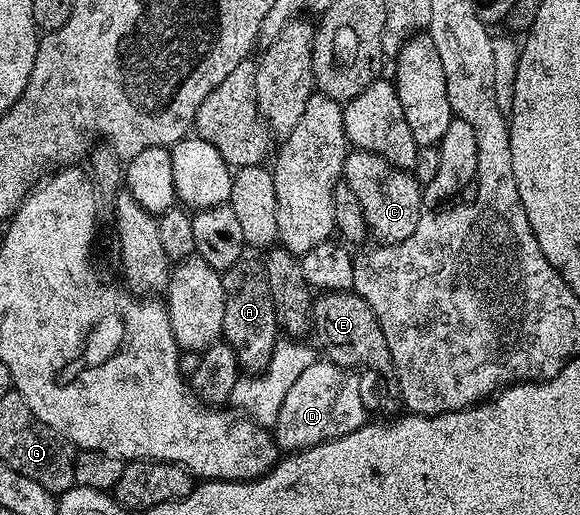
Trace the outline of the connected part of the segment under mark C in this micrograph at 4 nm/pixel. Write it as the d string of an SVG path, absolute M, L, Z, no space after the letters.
M352 149L344 162L342 179L350 185L350 189L354 189L364 210L369 236L373 240L376 238L377 244L401 243L410 237L410 233L414 233L425 206L422 185L412 171L395 167L378 153Z

